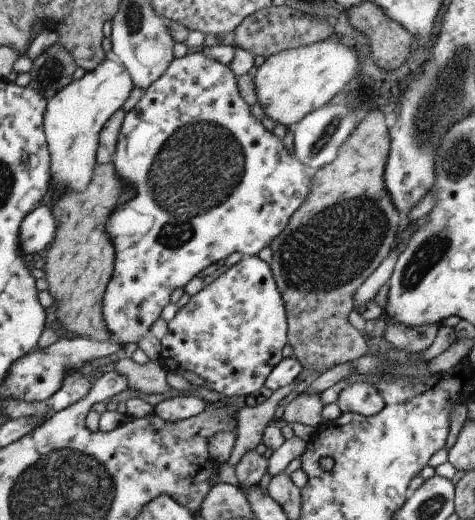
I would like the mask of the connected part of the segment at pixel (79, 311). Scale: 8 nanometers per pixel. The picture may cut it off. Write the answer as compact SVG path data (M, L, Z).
M107 162L106 164L96 164L92 169L91 179L89 183L86 185L86 188L79 193L73 193L72 191L64 191L60 192L60 196L58 200L54 200L50 202L50 209L52 216L54 217L55 227L54 234L51 238L51 241L47 244L46 255L44 259L44 265L46 268L42 270L44 272L44 282L46 282L46 292L52 297L53 302L57 302L54 304L56 306L56 311L54 313L55 319L58 320L59 329L61 336L66 336L66 334L75 334L76 337L82 337L88 339L89 341L94 341L93 344L96 347L96 343L101 343L107 340L109 336L109 332L106 330L104 326L102 315L101 315L101 300L103 297L103 292L109 278L111 277L113 271L113 262L114 262L114 249L111 245L111 242L108 240L108 237L105 233L105 220L109 215L110 211L113 211L113 208L117 206L118 203L123 203L124 201L130 200L133 196L134 192L131 186L124 187L123 183L117 177L117 173L114 170L114 165L112 162Z

